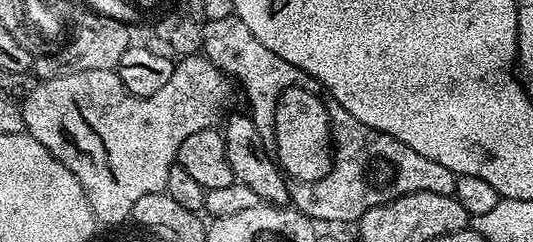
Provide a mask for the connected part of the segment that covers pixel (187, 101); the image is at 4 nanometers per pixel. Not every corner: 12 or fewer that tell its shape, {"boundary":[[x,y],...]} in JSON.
{"boundary":[[183,56],[151,97],[113,69],[39,80],[25,132],[93,210],[165,190],[223,116],[224,74]]}

